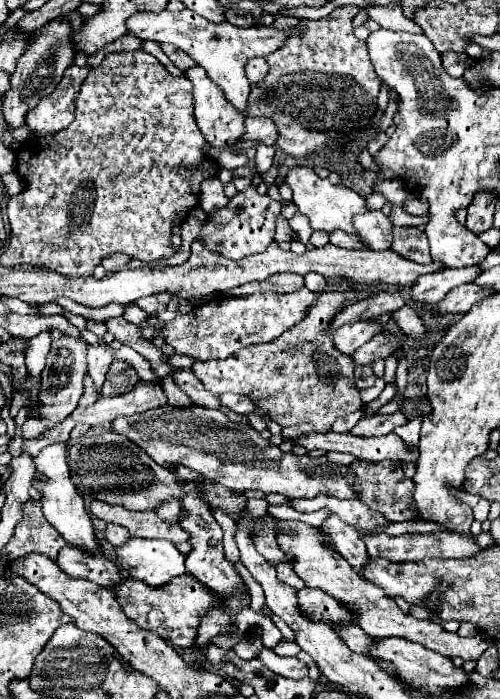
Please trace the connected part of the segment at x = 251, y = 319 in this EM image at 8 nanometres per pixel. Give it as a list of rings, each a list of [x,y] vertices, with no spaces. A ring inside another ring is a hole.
[[[303,287],[301,291],[287,293],[287,295],[253,293],[245,297],[209,301],[199,305],[187,315],[175,317],[169,323],[157,319],[153,313],[147,315],[145,321],[155,329],[159,329],[161,335],[165,337],[165,343],[173,345],[179,355],[191,355],[199,361],[209,361],[209,359],[225,359],[249,345],[275,341],[283,331],[295,327],[297,321],[303,321],[303,317],[307,317],[307,311],[313,305],[313,301],[315,301],[315,293]]]

